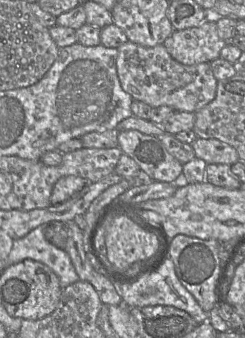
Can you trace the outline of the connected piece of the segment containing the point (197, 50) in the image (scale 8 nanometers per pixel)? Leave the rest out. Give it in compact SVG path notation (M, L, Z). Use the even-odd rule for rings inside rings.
M211 16L200 25L184 30L174 30L164 41L163 46L170 56L183 65L196 65L200 63L211 63L220 57L222 48L227 44L218 34L216 18Z

